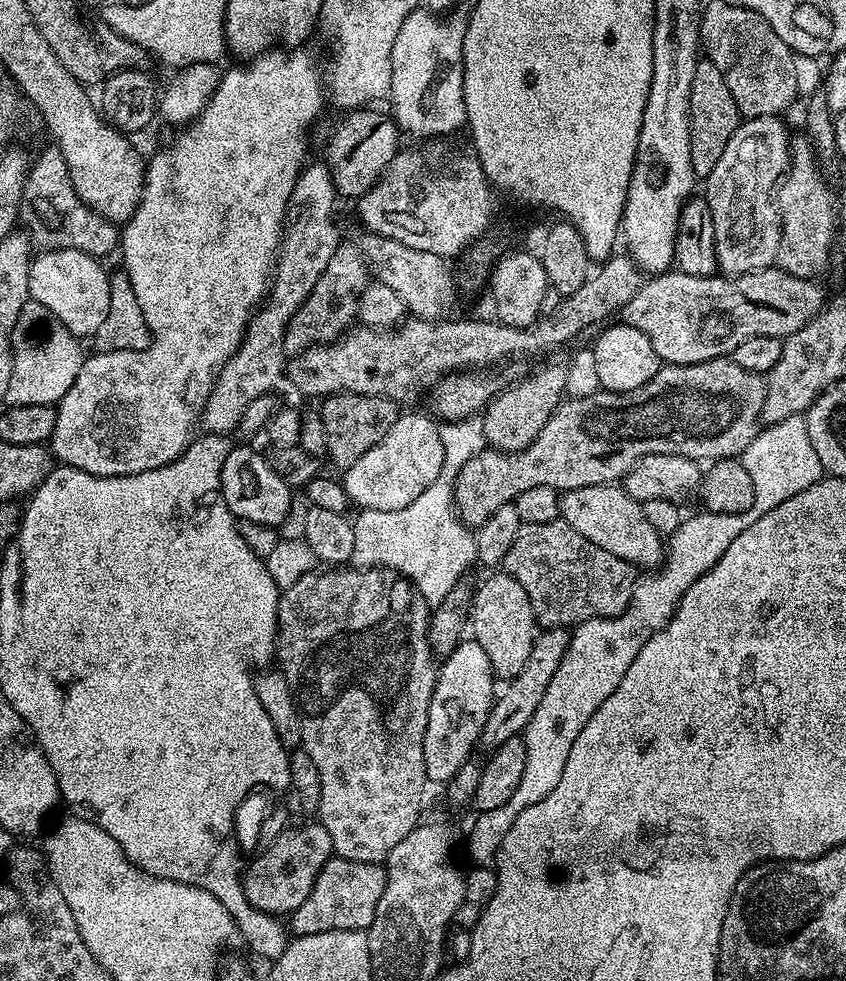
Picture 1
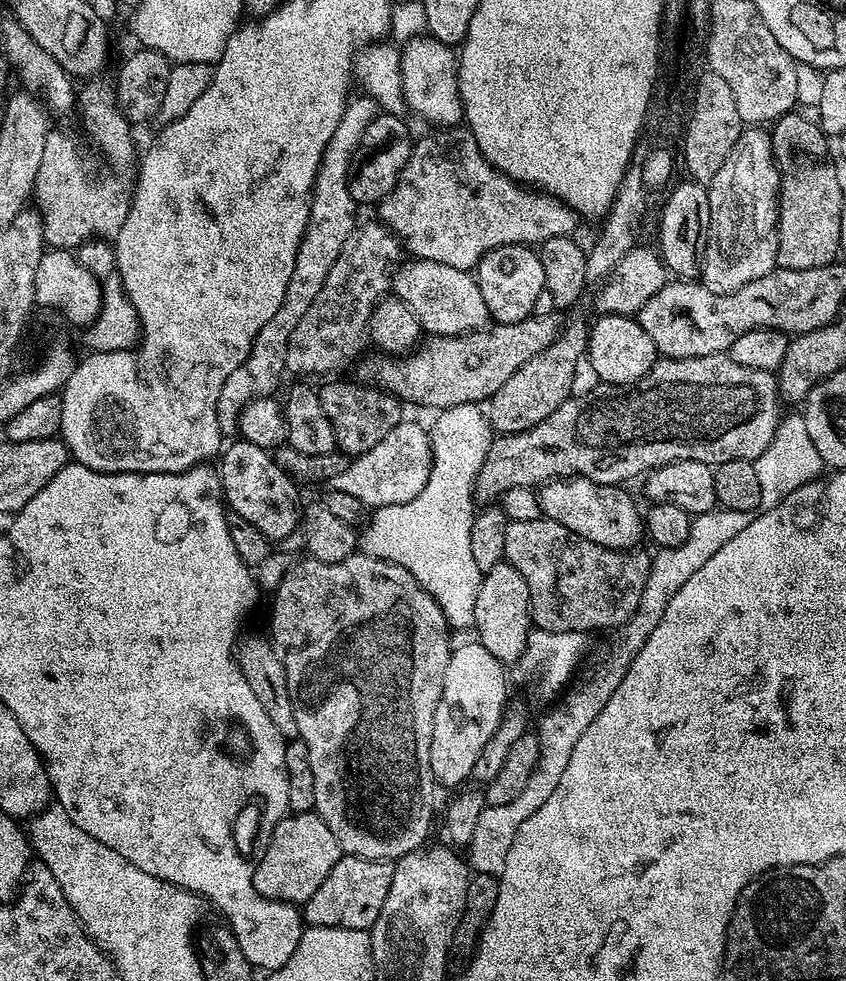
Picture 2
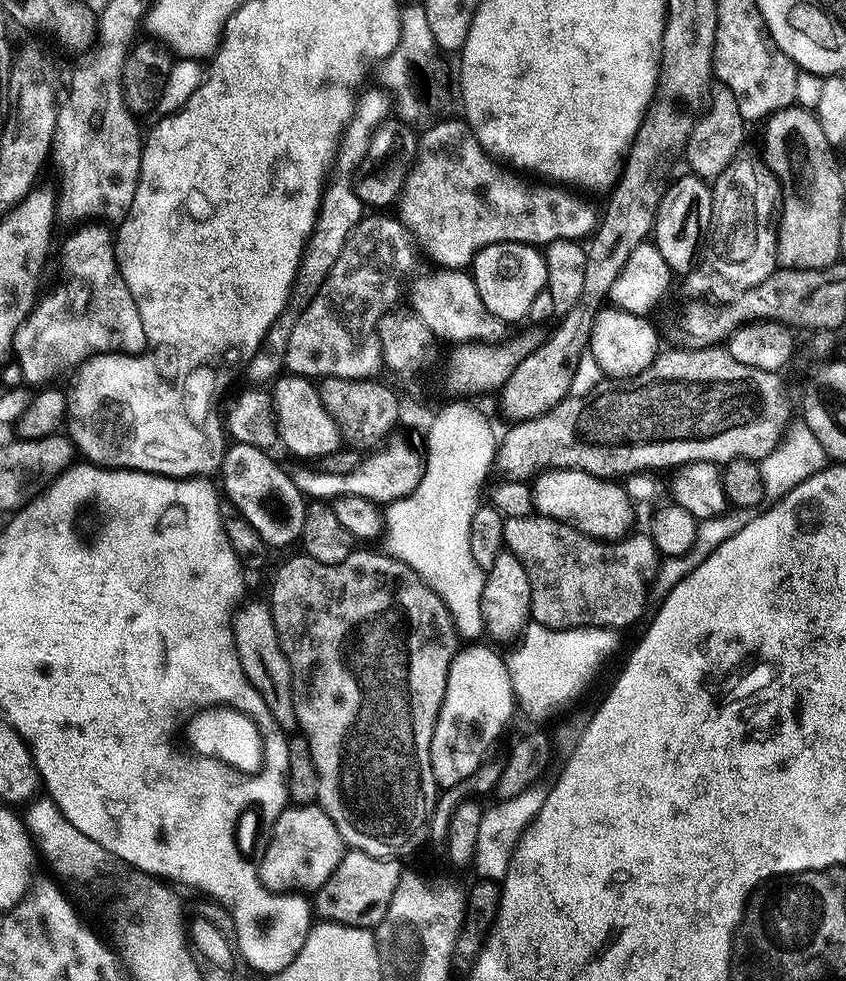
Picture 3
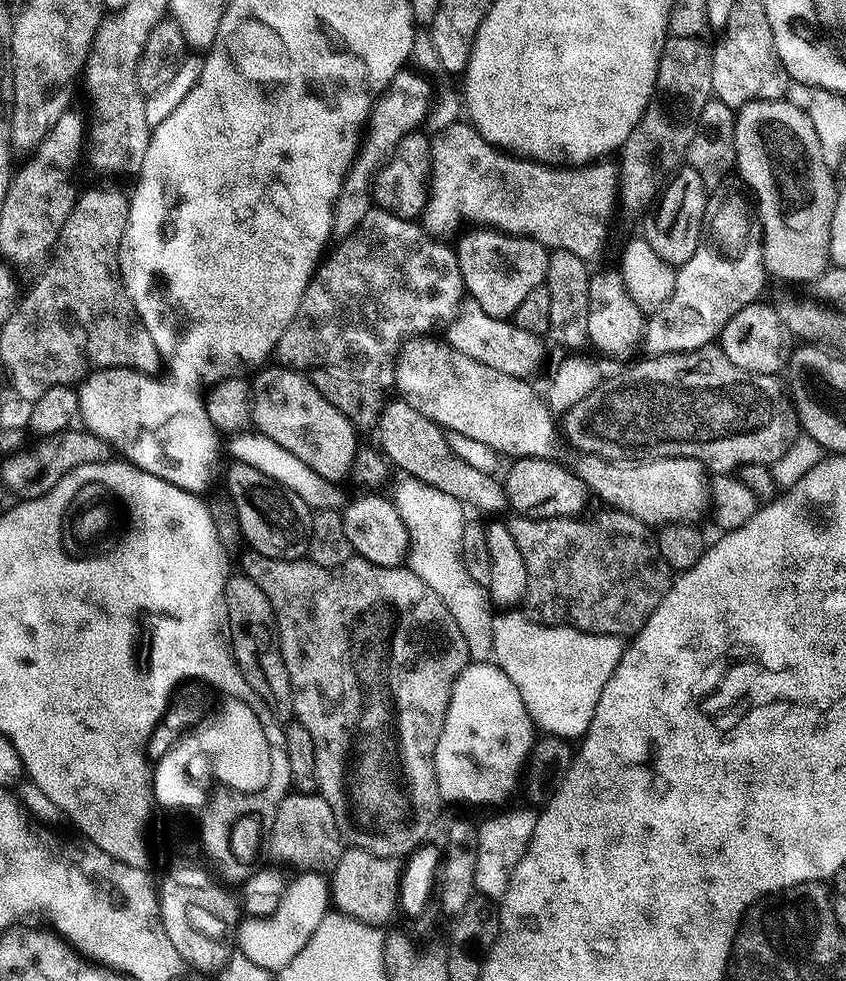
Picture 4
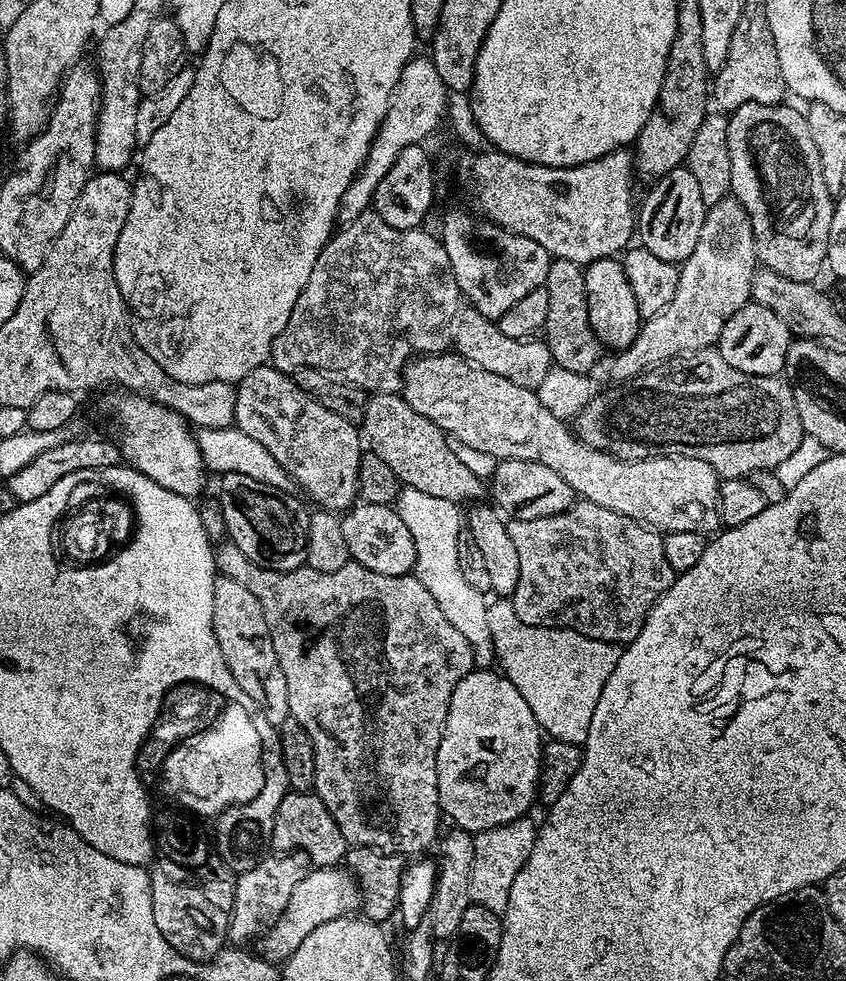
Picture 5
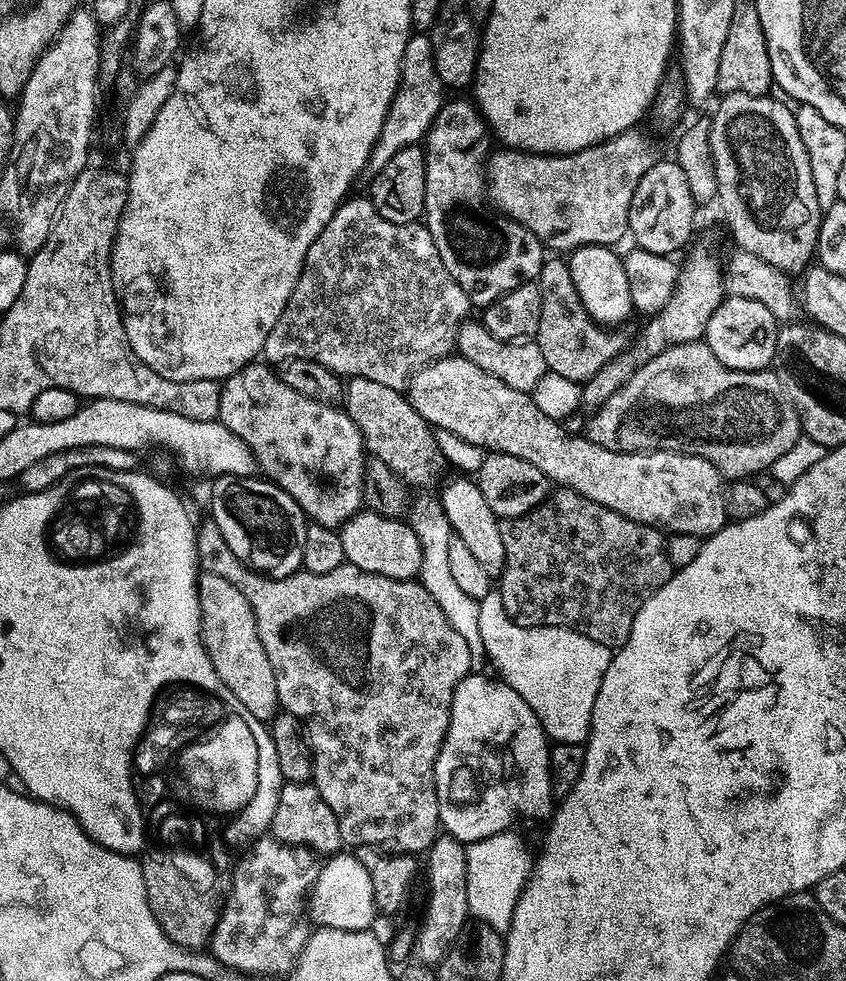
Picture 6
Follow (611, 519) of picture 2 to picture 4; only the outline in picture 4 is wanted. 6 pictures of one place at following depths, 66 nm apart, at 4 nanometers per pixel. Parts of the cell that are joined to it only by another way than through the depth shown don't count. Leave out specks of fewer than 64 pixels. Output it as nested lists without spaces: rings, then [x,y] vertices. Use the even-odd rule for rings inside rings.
[[[516,458],[508,468],[508,477],[503,477],[504,492],[508,496],[508,508],[517,517],[530,520],[549,520],[559,516],[575,517],[576,504],[590,499],[590,491],[575,471],[559,468],[552,458]]]

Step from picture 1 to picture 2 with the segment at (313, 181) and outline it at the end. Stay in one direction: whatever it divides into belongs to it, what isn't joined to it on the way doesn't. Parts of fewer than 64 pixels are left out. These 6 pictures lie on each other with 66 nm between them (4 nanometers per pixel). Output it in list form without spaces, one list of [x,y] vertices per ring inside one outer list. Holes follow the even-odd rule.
[[[360,94],[358,98],[353,97],[344,110],[342,120],[331,134],[330,142],[327,143],[326,150],[323,151],[322,162],[319,163],[318,174],[315,176],[315,186],[312,187],[312,201],[309,204],[307,228],[304,231],[303,240],[299,244],[298,254],[295,255],[294,270],[290,274],[290,282],[288,283],[288,293],[285,294],[282,304],[278,306],[278,312],[274,314],[274,318],[270,318],[270,322],[266,322],[266,326],[262,326],[258,338],[252,344],[252,352],[249,354],[248,360],[242,366],[235,368],[224,379],[220,391],[215,397],[216,419],[221,433],[235,433],[240,423],[243,408],[254,399],[271,397],[276,392],[274,391],[275,388],[280,384],[280,375],[285,375],[286,346],[290,342],[290,334],[294,334],[294,326],[298,326],[302,314],[306,314],[306,310],[310,310],[310,302],[314,302],[314,298],[318,298],[318,290],[322,290],[322,282],[326,282],[326,274],[330,274],[330,268],[337,261],[338,254],[341,253],[346,238],[349,237],[352,229],[356,226],[354,218],[356,211],[358,211],[358,205],[352,195],[349,194],[348,184],[354,164],[352,158],[356,148],[359,149],[359,146],[363,143],[366,126],[379,113],[379,110],[380,107],[372,96]]]

